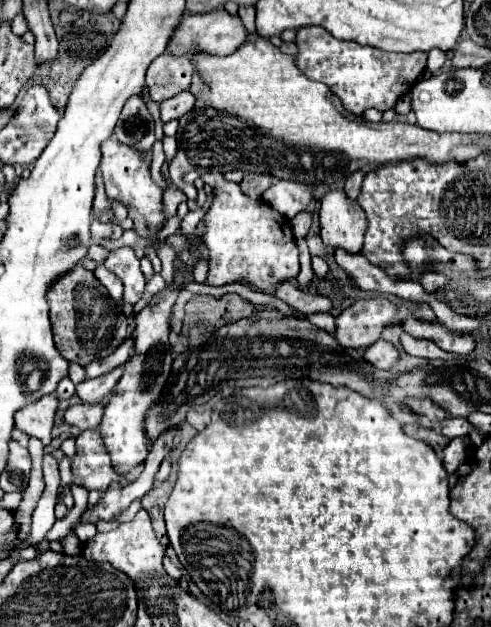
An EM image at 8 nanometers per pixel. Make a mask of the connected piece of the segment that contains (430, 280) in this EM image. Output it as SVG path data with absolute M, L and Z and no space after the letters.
M427 272L427 274L423 276L421 284L423 284L423 288L425 288L427 292L433 292L433 290L437 290L437 288L443 288L443 284L447 284L447 282L445 282L443 276L437 276L437 274Z

